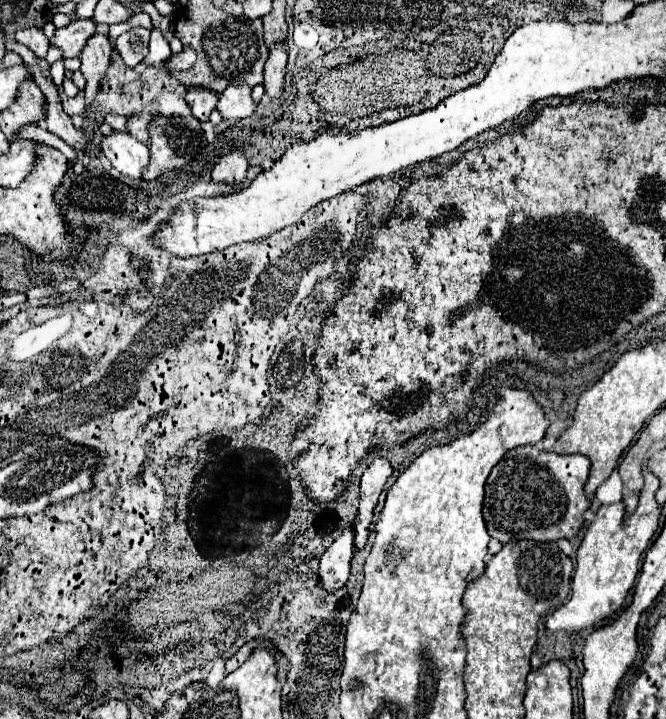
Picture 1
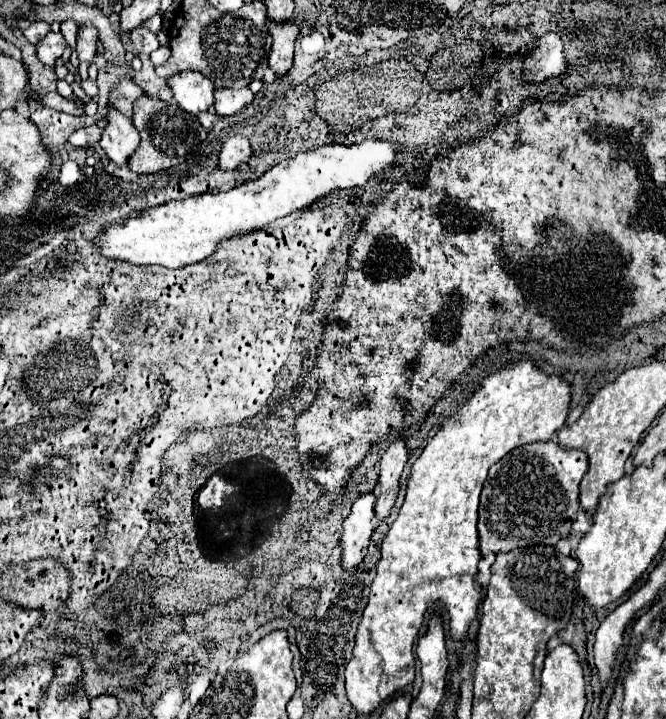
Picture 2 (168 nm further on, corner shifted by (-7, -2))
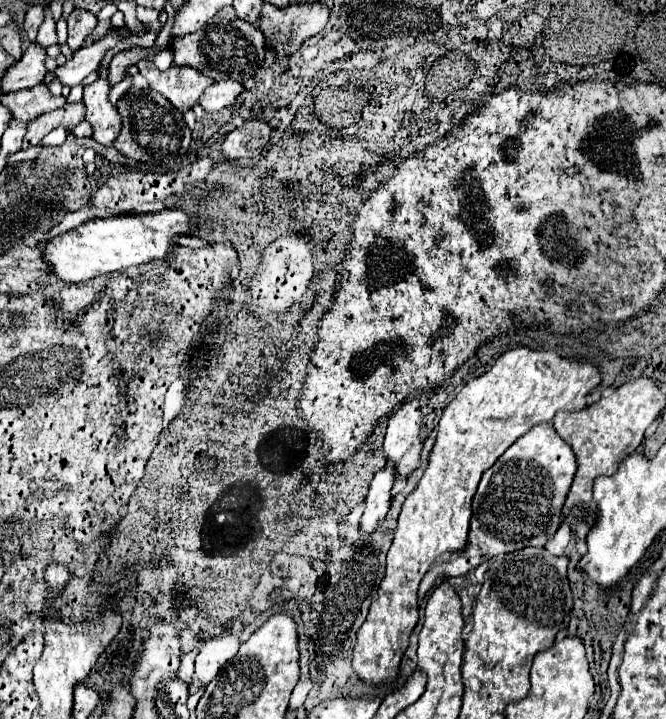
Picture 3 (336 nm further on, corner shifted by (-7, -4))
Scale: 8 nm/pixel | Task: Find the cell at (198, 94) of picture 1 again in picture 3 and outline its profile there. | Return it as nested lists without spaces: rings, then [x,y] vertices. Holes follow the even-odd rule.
[[[140,62],[138,70],[148,80],[148,84],[156,92],[164,94],[180,112],[192,108],[198,102],[200,94],[206,90],[206,86],[214,82],[202,72],[186,66],[170,66],[168,70],[160,72],[152,62]]]

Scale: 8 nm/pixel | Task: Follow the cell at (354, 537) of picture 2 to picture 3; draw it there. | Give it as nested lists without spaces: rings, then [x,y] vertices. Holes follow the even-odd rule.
[[[384,466],[372,478],[372,484],[366,496],[366,510],[360,520],[360,530],[364,534],[372,534],[380,526],[382,518],[386,518],[390,510],[390,490],[394,486],[394,480],[396,480],[396,472],[390,466]]]

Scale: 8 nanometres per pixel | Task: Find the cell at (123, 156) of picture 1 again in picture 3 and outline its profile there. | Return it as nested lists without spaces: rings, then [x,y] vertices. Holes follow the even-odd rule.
[[[96,80],[94,84],[84,88],[84,108],[86,122],[90,122],[94,134],[92,138],[104,146],[112,146],[116,136],[120,134],[120,116],[116,108],[108,102],[108,80]]]

